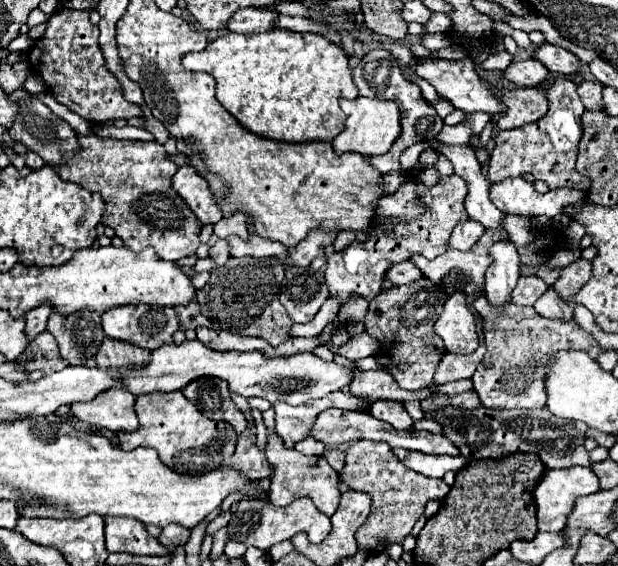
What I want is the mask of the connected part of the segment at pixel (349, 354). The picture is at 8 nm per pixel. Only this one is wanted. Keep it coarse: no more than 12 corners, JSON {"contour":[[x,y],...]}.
{"contour":[[369,333],[349,339],[343,347],[335,347],[330,339],[321,341],[333,355],[347,359],[373,356],[379,341]]}

